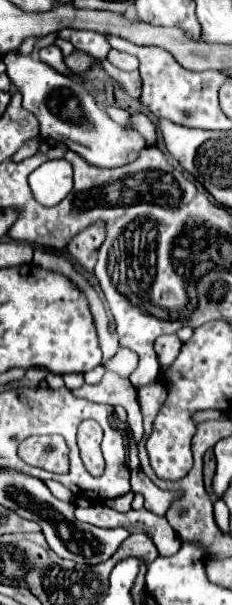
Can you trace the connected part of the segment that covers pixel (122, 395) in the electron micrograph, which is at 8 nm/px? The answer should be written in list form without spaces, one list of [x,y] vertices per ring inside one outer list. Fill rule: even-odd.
[[[105,372],[103,380],[99,384],[95,384],[95,386],[83,384],[79,390],[73,392],[73,396],[87,398],[91,402],[111,404],[111,406],[117,406],[117,404],[123,406],[127,410],[129,426],[133,430],[135,442],[139,442],[143,438],[143,420],[141,420],[141,410],[137,404],[137,392],[135,392],[135,386],[127,378],[121,378],[113,372]]]

